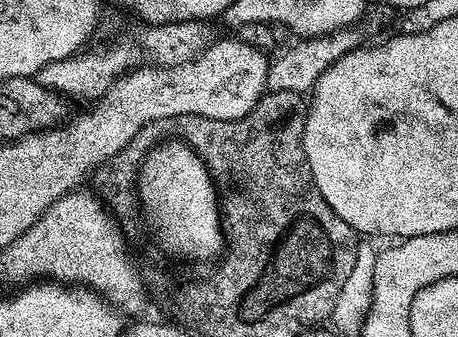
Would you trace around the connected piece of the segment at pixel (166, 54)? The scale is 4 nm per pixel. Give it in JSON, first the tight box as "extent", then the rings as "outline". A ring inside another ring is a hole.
{"extent":[37,19,212,99],"outline":[[[193,19],[179,23],[143,23],[133,24],[123,35],[114,39],[114,44],[103,55],[94,55],[87,63],[78,63],[74,59],[64,59],[60,63],[49,63],[37,73],[37,81],[42,87],[49,87],[58,93],[67,93],[74,87],[80,98],[91,99],[101,96],[110,88],[112,79],[136,67],[172,67],[181,63],[191,63],[211,42],[212,35],[206,32],[205,22]]]}

